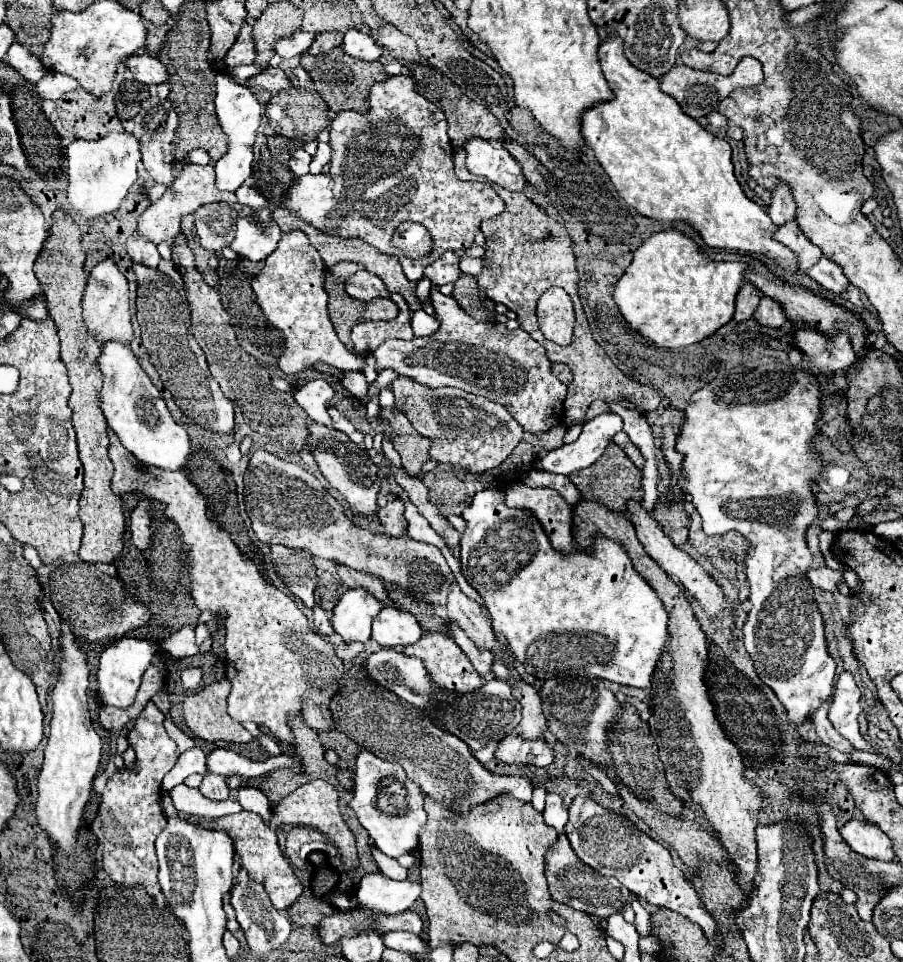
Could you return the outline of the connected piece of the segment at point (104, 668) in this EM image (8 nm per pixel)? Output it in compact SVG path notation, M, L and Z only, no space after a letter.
M119 638L117 642L113 642L99 660L99 672L97 672L97 680L99 680L99 694L103 704L111 704L117 708L127 708L133 704L135 694L139 690L141 684L141 676L143 672L149 668L151 658L153 658L155 650L149 642L145 640L137 640L137 638Z

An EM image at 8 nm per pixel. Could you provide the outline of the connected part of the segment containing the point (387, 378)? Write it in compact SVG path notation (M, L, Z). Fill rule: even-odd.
M389 368L387 370L381 370L381 374L377 376L377 380L371 384L371 388L369 388L369 398L373 398L373 394L379 394L381 392L381 388L385 388L385 386L391 386L391 382L397 378L397 374L395 372L391 372Z

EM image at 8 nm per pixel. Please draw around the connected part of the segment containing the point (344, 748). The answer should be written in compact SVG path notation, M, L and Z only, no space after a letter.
M323 730L323 732L319 732L319 740L321 740L325 750L335 750L339 756L347 758L347 762L357 756L355 754L357 750L361 750L355 742L351 742L345 734L341 734L337 730Z

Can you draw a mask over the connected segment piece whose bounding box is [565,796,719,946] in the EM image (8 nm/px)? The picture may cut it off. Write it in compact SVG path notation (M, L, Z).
M577 796L569 806L569 820L565 826L565 834L575 854L585 864L599 870L603 876L615 876L637 898L687 916L691 922L703 928L707 940L715 940L715 944L719 946L715 920L705 910L691 882L673 864L669 850L659 842L655 842L653 838L649 838L645 832L637 830L637 826L629 818L613 810L607 810L589 798Z

